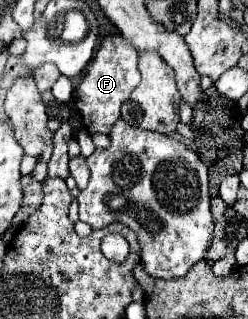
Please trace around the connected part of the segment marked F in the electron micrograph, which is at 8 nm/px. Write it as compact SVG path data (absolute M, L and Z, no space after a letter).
M120 35L104 37L92 63L88 63L82 83L74 91L74 103L82 115L84 127L90 135L110 133L112 125L120 119L120 105L130 97L130 93L140 83L138 71L138 51Z

